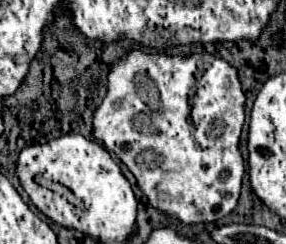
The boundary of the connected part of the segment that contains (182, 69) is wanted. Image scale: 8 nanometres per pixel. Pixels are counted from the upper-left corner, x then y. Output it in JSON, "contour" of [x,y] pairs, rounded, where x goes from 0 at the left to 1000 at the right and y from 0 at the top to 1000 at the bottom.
{"contour":[[[451,209],[444,234],[423,242],[416,258],[402,258],[381,291],[374,398],[360,406],[360,422],[339,439],[339,455],[325,471],[325,561],[346,586],[360,586],[360,602],[381,627],[395,627],[423,668],[444,676],[444,693],[472,717],[479,758],[486,758],[493,791],[507,799],[507,816],[521,824],[528,848],[626,898],[647,922],[752,914],[822,857],[829,816],[836,816],[843,734],[857,717],[857,668],[850,668],[850,643],[843,643],[843,619],[836,619],[836,561],[843,561],[843,529],[850,529],[850,504],[857,504],[850,430],[857,430],[857,389],[843,373],[829,291],[780,242],[759,242],[759,234],[724,225],[724,217],[689,217],[689,225],[668,225],[668,234],[591,234],[591,225],[514,225],[500,209]]]}

